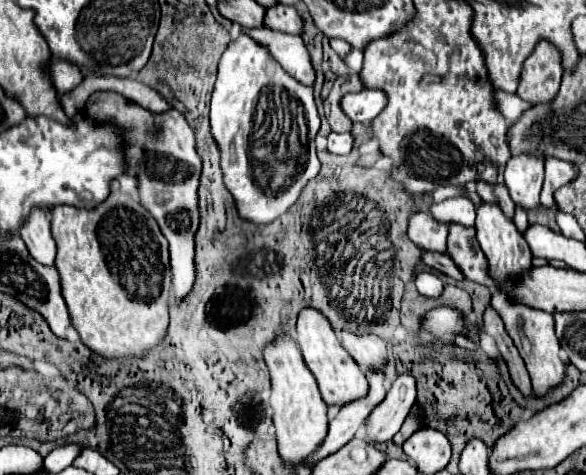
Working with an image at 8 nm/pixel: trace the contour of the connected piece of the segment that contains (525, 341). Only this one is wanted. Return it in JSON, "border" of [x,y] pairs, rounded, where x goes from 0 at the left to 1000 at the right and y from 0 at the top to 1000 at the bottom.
{"border":[[[850,611],[840,615],[840,640],[836,640],[860,674],[867,707],[877,716],[887,749],[898,762],[898,775],[908,796],[908,813],[915,834],[932,834],[942,817],[956,813],[966,792],[966,766],[956,754],[956,724],[952,712],[945,707],[945,665],[925,653],[901,648],[894,640],[870,640]]]}

